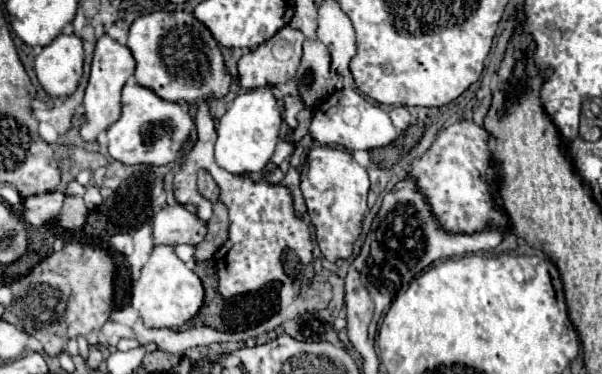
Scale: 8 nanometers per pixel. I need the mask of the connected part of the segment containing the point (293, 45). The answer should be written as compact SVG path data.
M286 25L270 41L262 43L254 51L248 51L238 61L240 85L244 89L256 89L256 87L264 87L270 83L270 85L276 85L284 93L284 109L286 109L284 119L290 129L296 129L296 115L306 107L298 93L296 81L294 81L294 75L296 75L296 69L298 69L300 57L302 57L302 43L304 43L304 35L298 29L292 29L290 25Z

